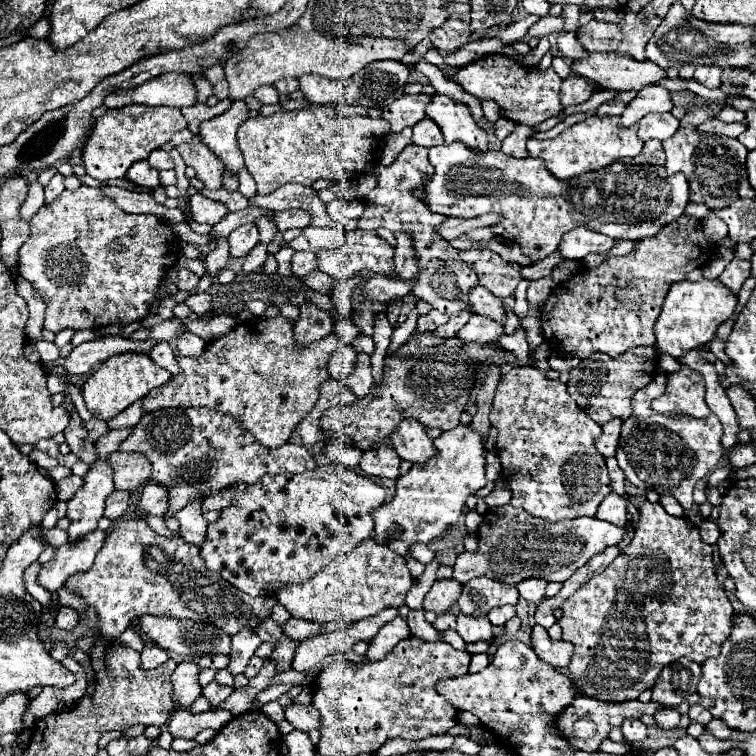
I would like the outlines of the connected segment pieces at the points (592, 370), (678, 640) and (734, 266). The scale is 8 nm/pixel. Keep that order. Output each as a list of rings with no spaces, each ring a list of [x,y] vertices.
[[[631,348],[616,358],[605,354],[593,354],[587,360],[581,360],[577,368],[569,372],[567,392],[569,396],[581,404],[581,408],[593,418],[599,426],[613,418],[629,418],[631,416],[631,396],[635,390],[645,388],[657,374],[657,350],[655,348]]]
[[[643,502],[639,506],[637,530],[635,530],[635,538],[631,540],[631,544],[603,572],[593,576],[575,594],[571,594],[563,602],[561,610],[563,610],[563,616],[557,620],[557,624],[563,630],[563,640],[567,640],[575,646],[575,654],[573,654],[573,660],[569,664],[569,672],[573,674],[573,682],[577,684],[579,694],[589,696],[589,698],[597,698],[597,700],[601,700],[601,696],[597,692],[643,692],[643,690],[653,688],[661,668],[665,668],[665,664],[673,662],[673,658],[685,656],[685,658],[689,658],[697,664],[703,664],[707,658],[719,656],[721,644],[725,642],[725,636],[729,636],[729,624],[733,624],[733,606],[731,606],[729,598],[725,596],[725,590],[721,588],[721,584],[717,580],[717,572],[715,572],[715,566],[713,566],[713,548],[709,544],[701,542],[699,530],[695,526],[689,526],[687,520],[683,520],[683,518],[669,516],[659,502],[657,504]]]
[[[733,258],[727,268],[723,270],[723,274],[719,276],[719,280],[731,290],[731,292],[739,292],[743,282],[751,276],[751,260],[741,260],[741,258]]]

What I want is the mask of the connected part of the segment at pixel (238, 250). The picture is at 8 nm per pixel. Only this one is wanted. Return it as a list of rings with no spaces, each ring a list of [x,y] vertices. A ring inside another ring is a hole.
[[[243,224],[229,234],[229,254],[231,256],[247,256],[251,248],[259,242],[259,230],[255,224]]]

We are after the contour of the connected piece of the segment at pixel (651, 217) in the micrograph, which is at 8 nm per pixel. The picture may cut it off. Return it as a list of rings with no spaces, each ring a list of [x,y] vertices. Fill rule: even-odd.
[[[453,142],[449,146],[439,144],[429,148],[429,162],[433,164],[435,174],[423,186],[425,190],[423,202],[431,212],[443,214],[449,218],[463,218],[463,220],[497,212],[501,214],[501,220],[495,226],[491,226],[491,232],[509,242],[517,242],[521,252],[529,256],[533,262],[553,254],[557,250],[557,244],[561,242],[561,236],[577,226],[585,226],[595,232],[607,232],[607,234],[611,232],[611,236],[617,240],[641,240],[647,236],[655,236],[663,226],[667,226],[671,220],[683,214],[691,196],[687,178],[681,172],[667,176],[665,166],[653,166],[653,164],[637,166],[637,164],[615,162],[597,172],[587,172],[571,180],[559,180],[549,174],[549,170],[545,168],[545,162],[539,158],[519,160],[503,152],[491,152],[491,150],[473,152],[463,142]],[[565,182],[587,182],[587,188],[565,184]]]

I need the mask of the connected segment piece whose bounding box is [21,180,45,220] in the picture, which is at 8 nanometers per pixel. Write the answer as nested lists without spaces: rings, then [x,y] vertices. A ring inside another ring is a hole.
[[[35,180],[35,182],[31,182],[31,186],[29,186],[29,194],[27,194],[27,200],[25,200],[25,204],[21,206],[21,216],[25,216],[25,220],[29,220],[41,206],[43,206],[43,202],[45,202],[45,196],[43,196],[43,192],[45,192],[45,188]]]

